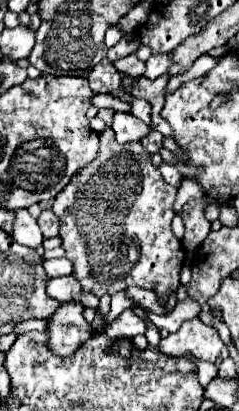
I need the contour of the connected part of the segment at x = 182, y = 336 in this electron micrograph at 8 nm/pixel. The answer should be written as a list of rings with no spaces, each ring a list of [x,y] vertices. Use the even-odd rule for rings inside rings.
[[[199,318],[185,322],[175,334],[169,334],[161,340],[159,350],[167,356],[185,356],[187,352],[193,354],[197,360],[217,362],[221,354],[223,342],[217,330]]]

